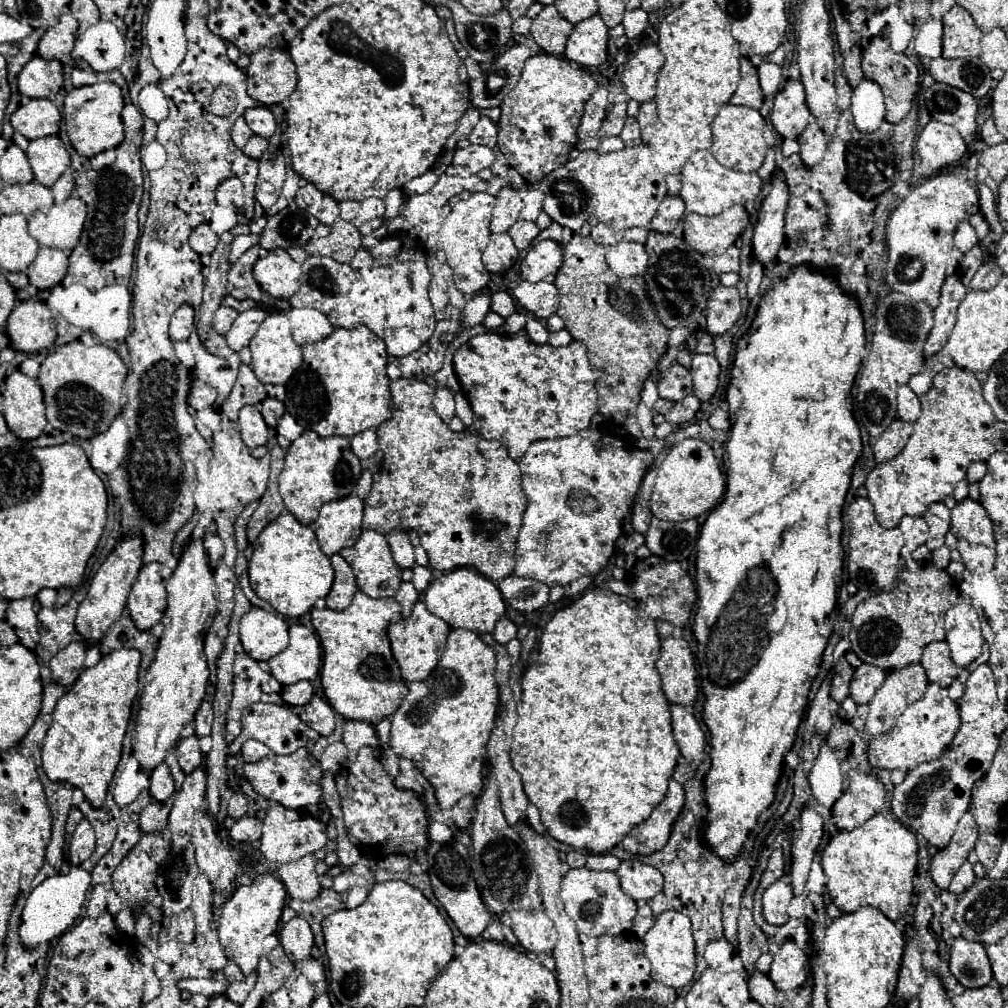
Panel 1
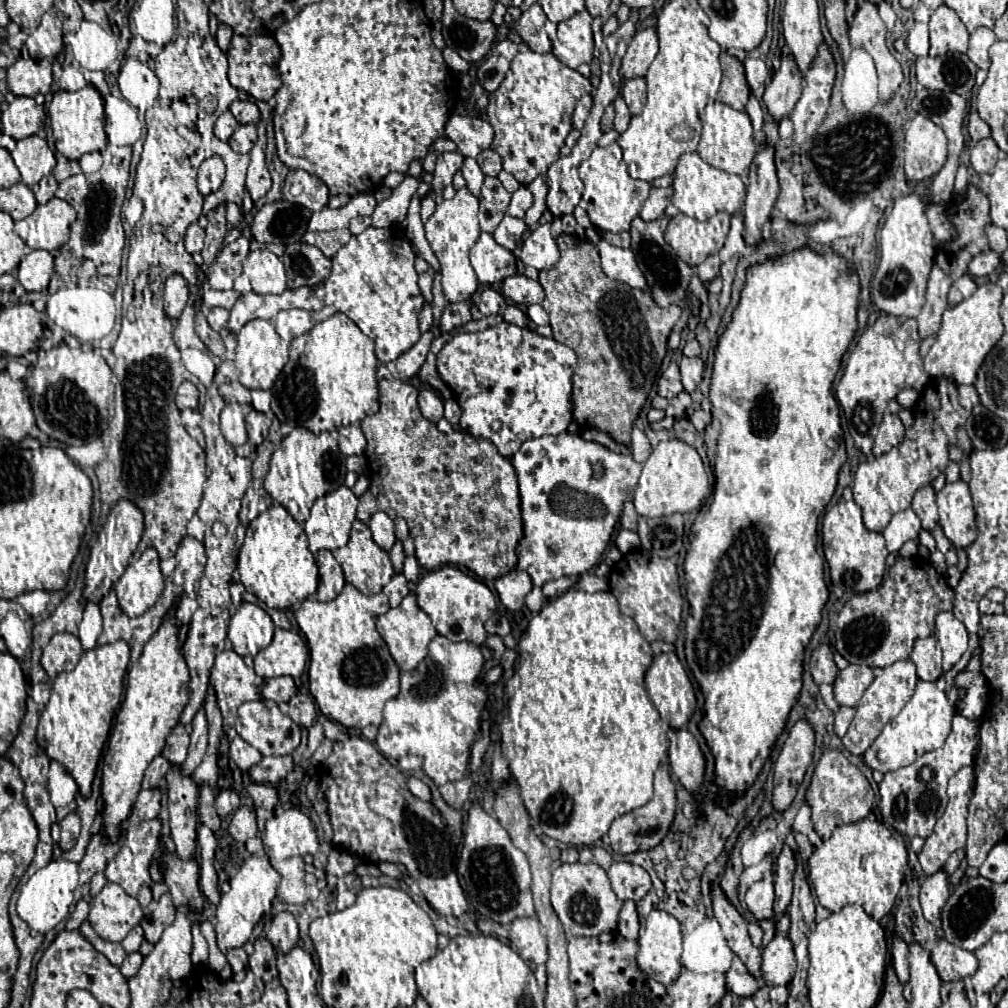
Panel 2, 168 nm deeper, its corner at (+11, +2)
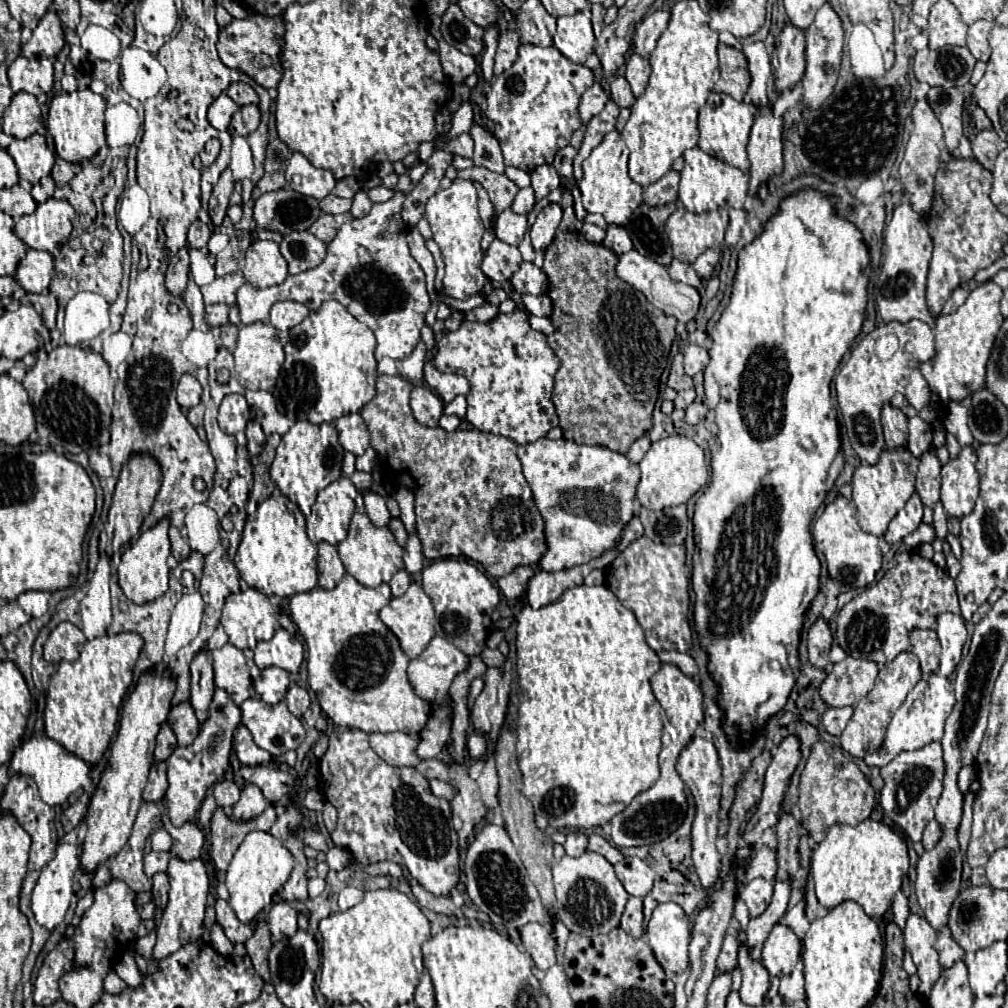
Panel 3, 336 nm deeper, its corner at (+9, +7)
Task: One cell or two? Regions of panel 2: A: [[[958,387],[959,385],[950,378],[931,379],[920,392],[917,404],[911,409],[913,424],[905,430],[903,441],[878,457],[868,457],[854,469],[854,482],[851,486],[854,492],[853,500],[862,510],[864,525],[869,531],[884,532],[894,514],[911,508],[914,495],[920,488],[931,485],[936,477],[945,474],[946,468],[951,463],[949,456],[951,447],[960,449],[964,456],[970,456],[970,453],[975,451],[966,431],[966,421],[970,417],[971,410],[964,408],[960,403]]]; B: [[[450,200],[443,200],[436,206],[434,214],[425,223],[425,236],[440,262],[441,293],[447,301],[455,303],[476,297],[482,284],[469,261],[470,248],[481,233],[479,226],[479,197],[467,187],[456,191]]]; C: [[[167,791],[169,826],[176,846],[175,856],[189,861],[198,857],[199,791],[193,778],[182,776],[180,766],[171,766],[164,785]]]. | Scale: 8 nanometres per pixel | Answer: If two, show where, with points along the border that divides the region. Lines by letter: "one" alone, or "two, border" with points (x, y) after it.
A: one
B: one
C: one

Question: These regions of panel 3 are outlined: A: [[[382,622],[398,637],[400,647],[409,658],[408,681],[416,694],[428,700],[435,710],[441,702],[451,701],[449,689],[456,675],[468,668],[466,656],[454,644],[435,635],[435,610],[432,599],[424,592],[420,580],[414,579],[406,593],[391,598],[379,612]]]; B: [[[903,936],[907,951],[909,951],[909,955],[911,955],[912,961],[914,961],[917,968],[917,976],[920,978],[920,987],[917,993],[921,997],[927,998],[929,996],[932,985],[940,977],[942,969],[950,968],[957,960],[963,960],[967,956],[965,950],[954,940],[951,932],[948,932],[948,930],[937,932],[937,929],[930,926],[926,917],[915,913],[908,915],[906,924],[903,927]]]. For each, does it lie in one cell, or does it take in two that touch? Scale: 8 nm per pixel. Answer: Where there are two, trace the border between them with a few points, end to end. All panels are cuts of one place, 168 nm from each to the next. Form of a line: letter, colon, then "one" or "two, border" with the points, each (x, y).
A: two, border (435, 635), (419, 654), (409, 659)
B: two, border (937, 932), (934, 948), (938, 955), (939, 965), (942, 968)

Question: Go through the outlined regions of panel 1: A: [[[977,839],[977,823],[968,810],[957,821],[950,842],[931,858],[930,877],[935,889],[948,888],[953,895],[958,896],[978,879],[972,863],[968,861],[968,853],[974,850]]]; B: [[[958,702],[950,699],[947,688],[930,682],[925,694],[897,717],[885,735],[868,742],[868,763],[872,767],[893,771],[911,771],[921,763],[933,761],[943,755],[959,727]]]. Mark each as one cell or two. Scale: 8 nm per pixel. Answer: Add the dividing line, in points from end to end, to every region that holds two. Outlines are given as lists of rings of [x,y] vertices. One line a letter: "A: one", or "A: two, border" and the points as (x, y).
A: two, border (967, 861), (954, 873), (948, 888)
B: one

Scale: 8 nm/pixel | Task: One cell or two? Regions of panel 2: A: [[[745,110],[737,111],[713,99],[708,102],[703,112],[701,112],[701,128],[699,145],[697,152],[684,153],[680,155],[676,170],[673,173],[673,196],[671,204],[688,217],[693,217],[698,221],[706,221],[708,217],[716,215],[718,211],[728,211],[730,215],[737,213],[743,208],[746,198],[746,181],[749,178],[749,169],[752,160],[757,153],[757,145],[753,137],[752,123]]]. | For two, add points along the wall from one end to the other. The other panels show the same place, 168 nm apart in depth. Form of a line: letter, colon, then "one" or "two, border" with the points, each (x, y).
A: two, border (697, 152), (702, 159), (713, 166), (728, 173), (738, 174), (745, 181)

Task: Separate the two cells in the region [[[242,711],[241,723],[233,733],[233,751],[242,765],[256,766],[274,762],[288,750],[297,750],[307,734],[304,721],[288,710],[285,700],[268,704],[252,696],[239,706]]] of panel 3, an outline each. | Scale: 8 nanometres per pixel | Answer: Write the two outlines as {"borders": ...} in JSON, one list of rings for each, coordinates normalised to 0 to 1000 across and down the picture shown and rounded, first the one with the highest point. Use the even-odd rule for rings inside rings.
{"borders":[[[[250,690],[237,700],[240,705],[239,718],[250,727],[255,740],[268,747],[271,753],[281,750],[286,744],[295,744],[305,728],[302,715],[286,704],[283,694],[275,698],[266,698]]],[[[239,717],[231,727],[231,745],[236,749],[240,759],[254,760],[272,756],[268,747],[252,737],[250,727]]]]}

